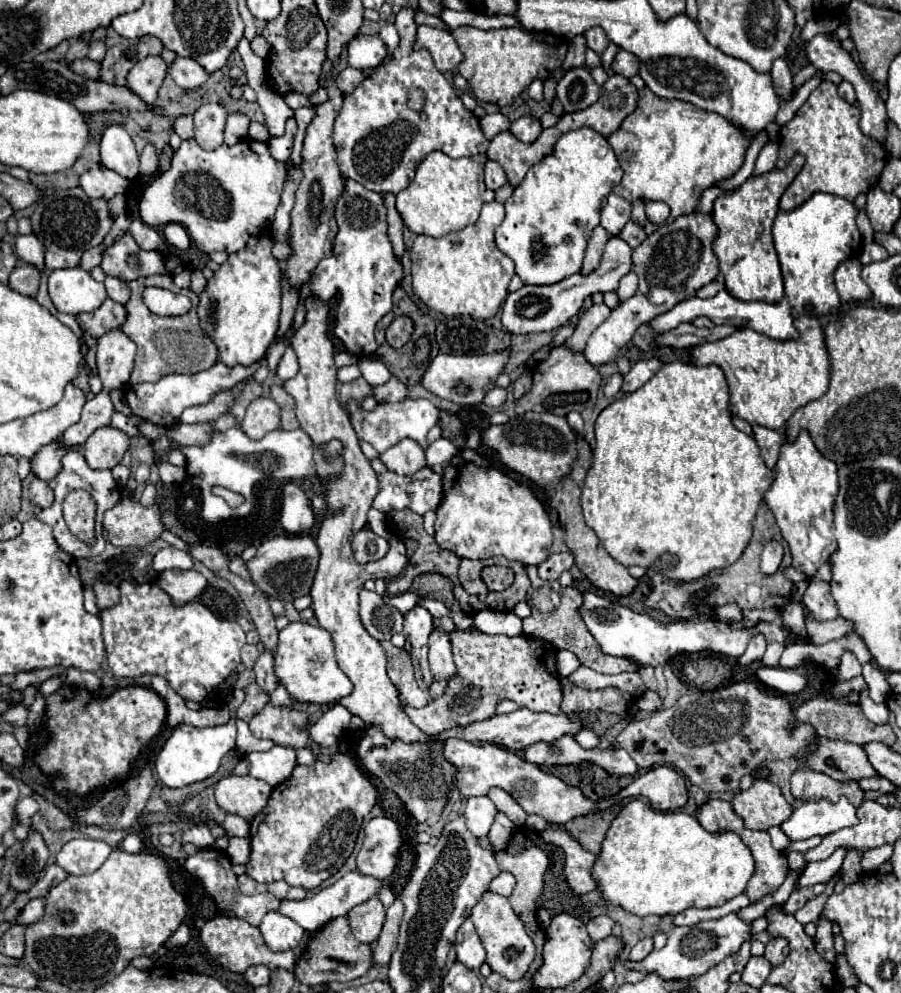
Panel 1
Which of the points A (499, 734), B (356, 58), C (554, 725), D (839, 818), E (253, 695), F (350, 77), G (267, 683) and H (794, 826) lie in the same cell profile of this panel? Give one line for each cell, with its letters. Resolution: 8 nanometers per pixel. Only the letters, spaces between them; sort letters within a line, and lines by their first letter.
A C
B
D H
E
F
G

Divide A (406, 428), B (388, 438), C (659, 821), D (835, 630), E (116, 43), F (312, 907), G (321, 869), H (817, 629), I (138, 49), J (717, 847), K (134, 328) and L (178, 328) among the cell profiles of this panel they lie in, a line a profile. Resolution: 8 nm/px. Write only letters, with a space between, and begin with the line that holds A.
A B
C J
D H
E I
F
G
K L

